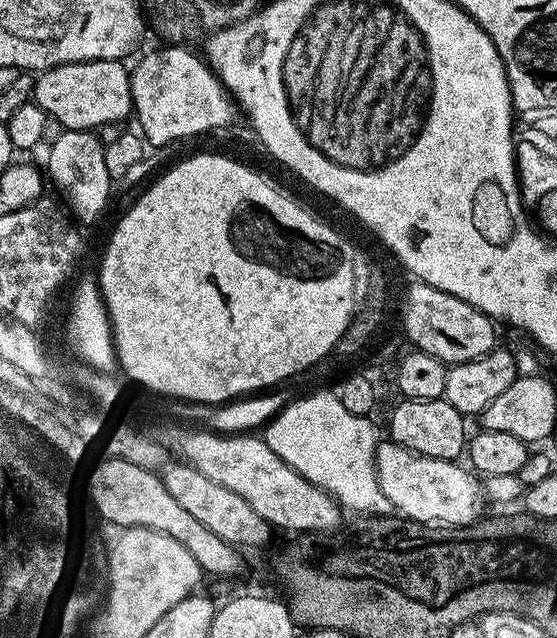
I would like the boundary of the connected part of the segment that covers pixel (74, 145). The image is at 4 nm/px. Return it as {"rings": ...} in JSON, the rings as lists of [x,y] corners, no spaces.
{"rings":[[[62,129],[60,133],[61,135],[49,146],[48,181],[61,193],[60,201],[64,209],[78,223],[97,222],[109,202],[109,185],[111,185],[105,159],[105,145],[92,130]]]}

